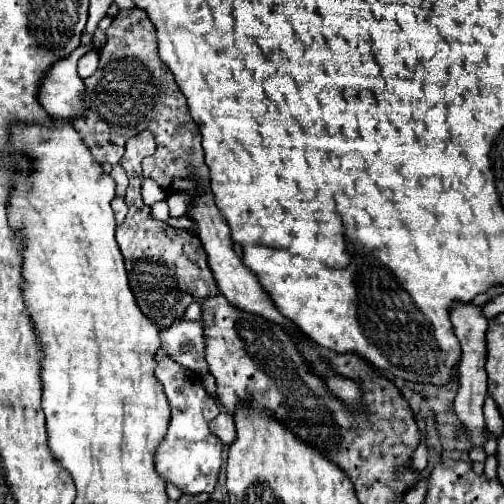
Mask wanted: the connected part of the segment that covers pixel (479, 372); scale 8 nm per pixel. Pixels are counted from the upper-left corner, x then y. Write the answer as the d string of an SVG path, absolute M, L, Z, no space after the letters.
M454 305L450 311L454 333L462 345L462 359L458 363L458 381L460 381L460 391L454 401L454 411L458 419L464 423L466 433L472 439L474 447L482 447L486 441L486 423L482 415L482 403L486 397L486 329L488 329L488 319L484 317L482 309L476 305Z

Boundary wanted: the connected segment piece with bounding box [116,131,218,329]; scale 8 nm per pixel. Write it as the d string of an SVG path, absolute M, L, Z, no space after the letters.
M142 131L126 141L126 153L120 161L120 165L126 169L130 177L130 187L124 195L124 201L128 205L128 215L122 227L116 229L116 241L122 249L126 271L130 277L132 293L142 309L142 313L156 323L158 329L166 329L174 321L182 319L186 307L198 299L206 299L214 293L216 281L212 277L212 271L206 263L206 251L202 249L202 243L198 237L188 231L172 229L170 225L154 219L150 215L150 207L142 203L140 197L140 185L142 185L142 167L140 161L146 155L152 155L156 151L156 141L152 133Z

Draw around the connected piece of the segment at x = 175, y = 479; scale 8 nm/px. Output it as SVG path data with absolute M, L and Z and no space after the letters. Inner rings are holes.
M162 349L156 351L154 359L158 363L154 377L162 383L172 409L168 433L164 441L160 441L160 449L156 449L156 471L166 481L172 481L182 493L212 493L222 465L222 441L210 433L208 425L220 413L218 403L204 391L202 381L194 371L172 361Z

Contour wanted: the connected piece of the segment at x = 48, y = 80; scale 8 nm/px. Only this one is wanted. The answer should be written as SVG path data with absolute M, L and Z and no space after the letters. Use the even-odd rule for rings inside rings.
M78 45L68 57L64 57L64 61L56 61L56 65L44 75L44 81L40 81L38 101L52 117L72 121L82 113L84 83L76 73L76 61L92 49L94 45Z

